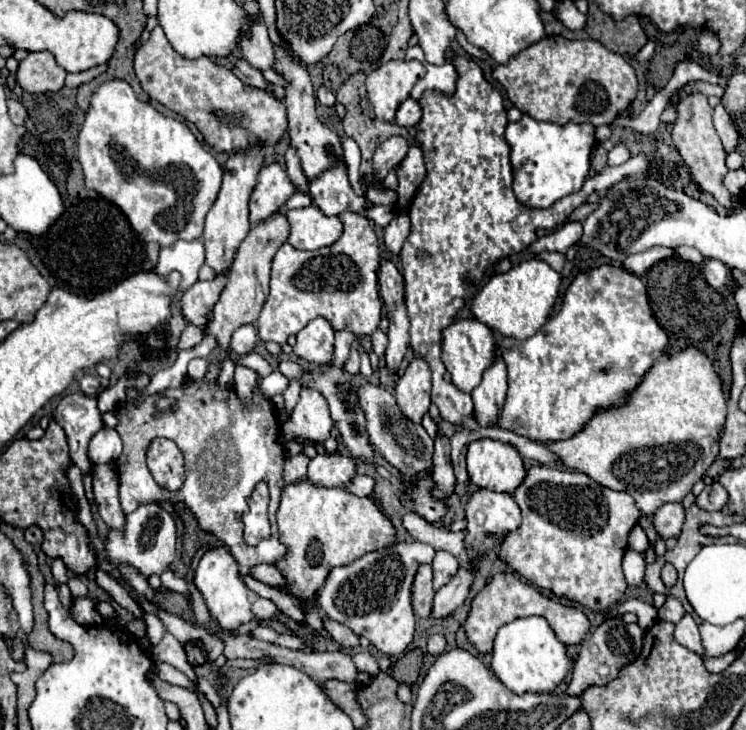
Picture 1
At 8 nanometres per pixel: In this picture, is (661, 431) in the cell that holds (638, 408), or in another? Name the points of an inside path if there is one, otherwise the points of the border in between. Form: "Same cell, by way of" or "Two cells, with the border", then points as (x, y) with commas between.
Same cell, by way of (652, 415)

